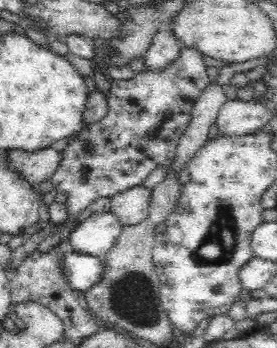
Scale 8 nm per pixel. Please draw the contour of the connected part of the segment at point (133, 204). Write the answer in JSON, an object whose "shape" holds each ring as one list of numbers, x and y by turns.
{"shape":[[141,184,125,192,113,195,110,198,110,212,120,220,123,227,137,226,149,216,151,197,152,189]]}

